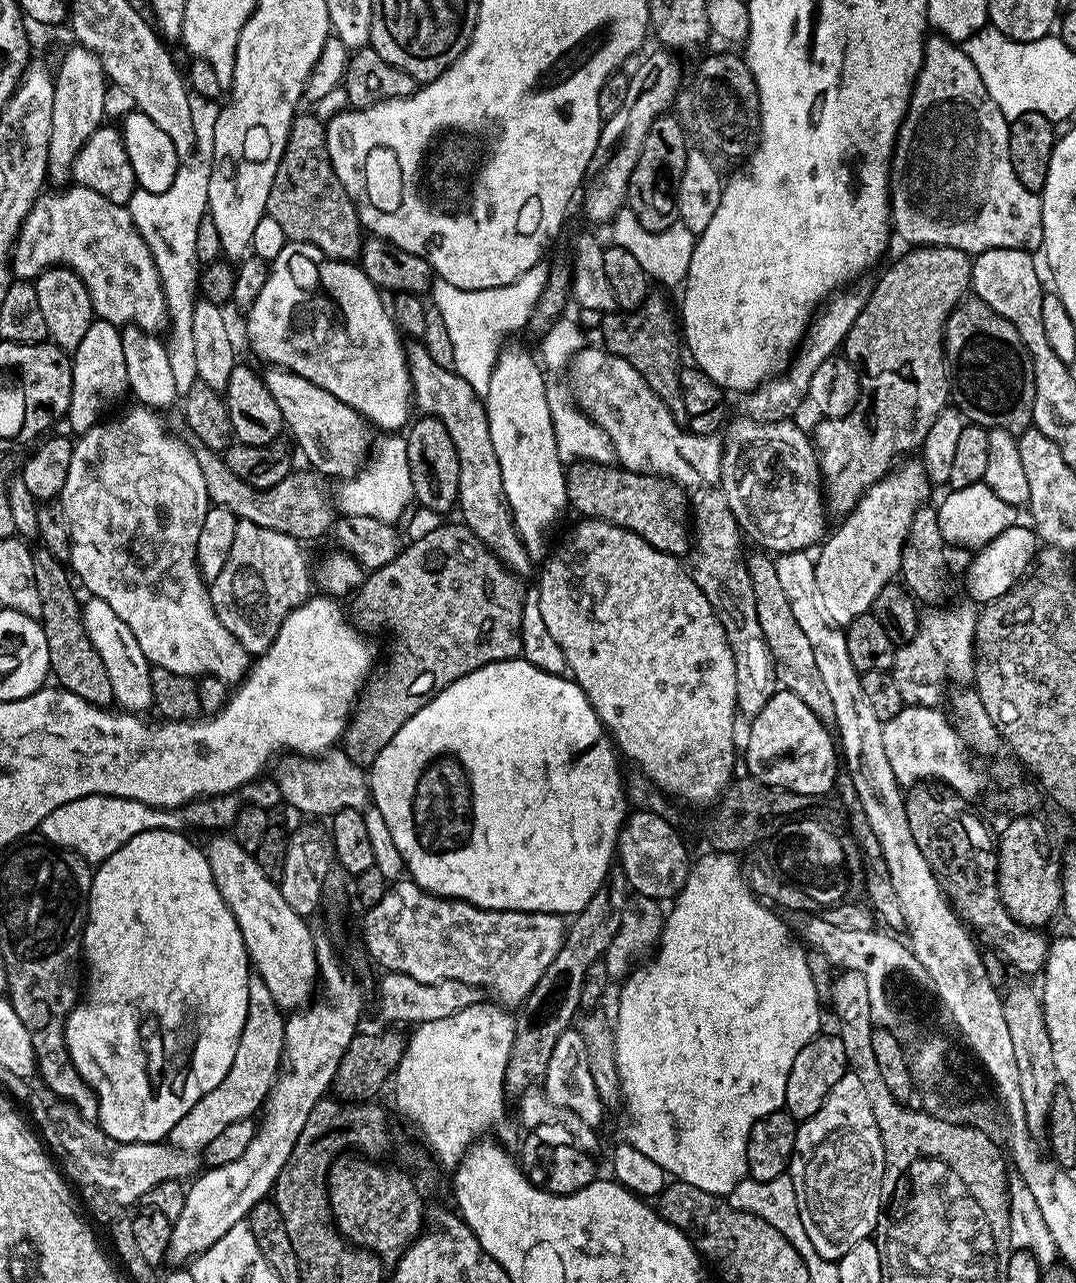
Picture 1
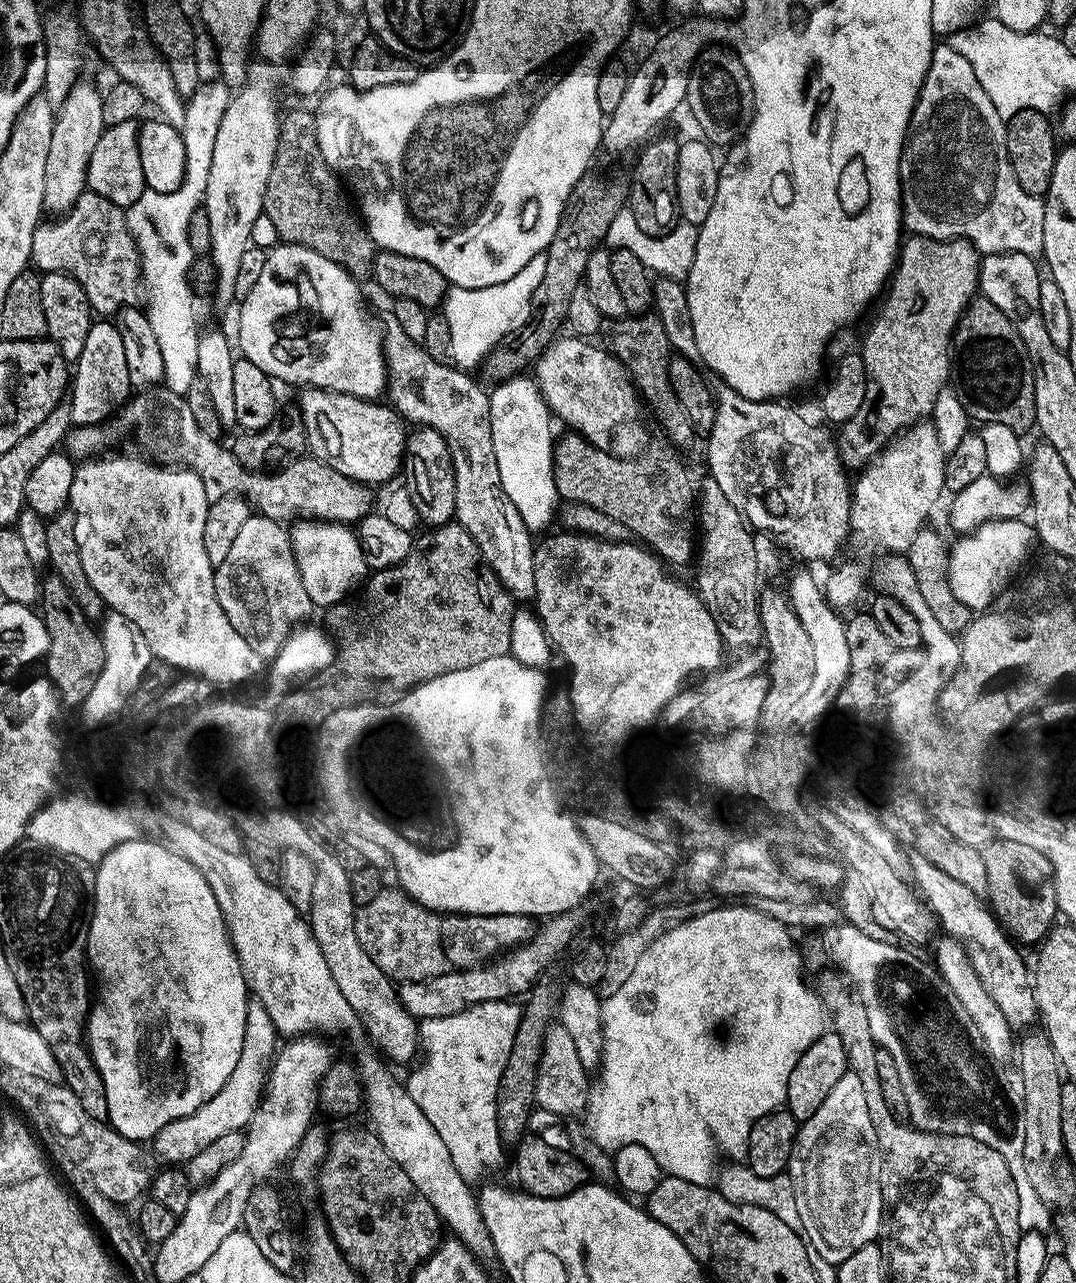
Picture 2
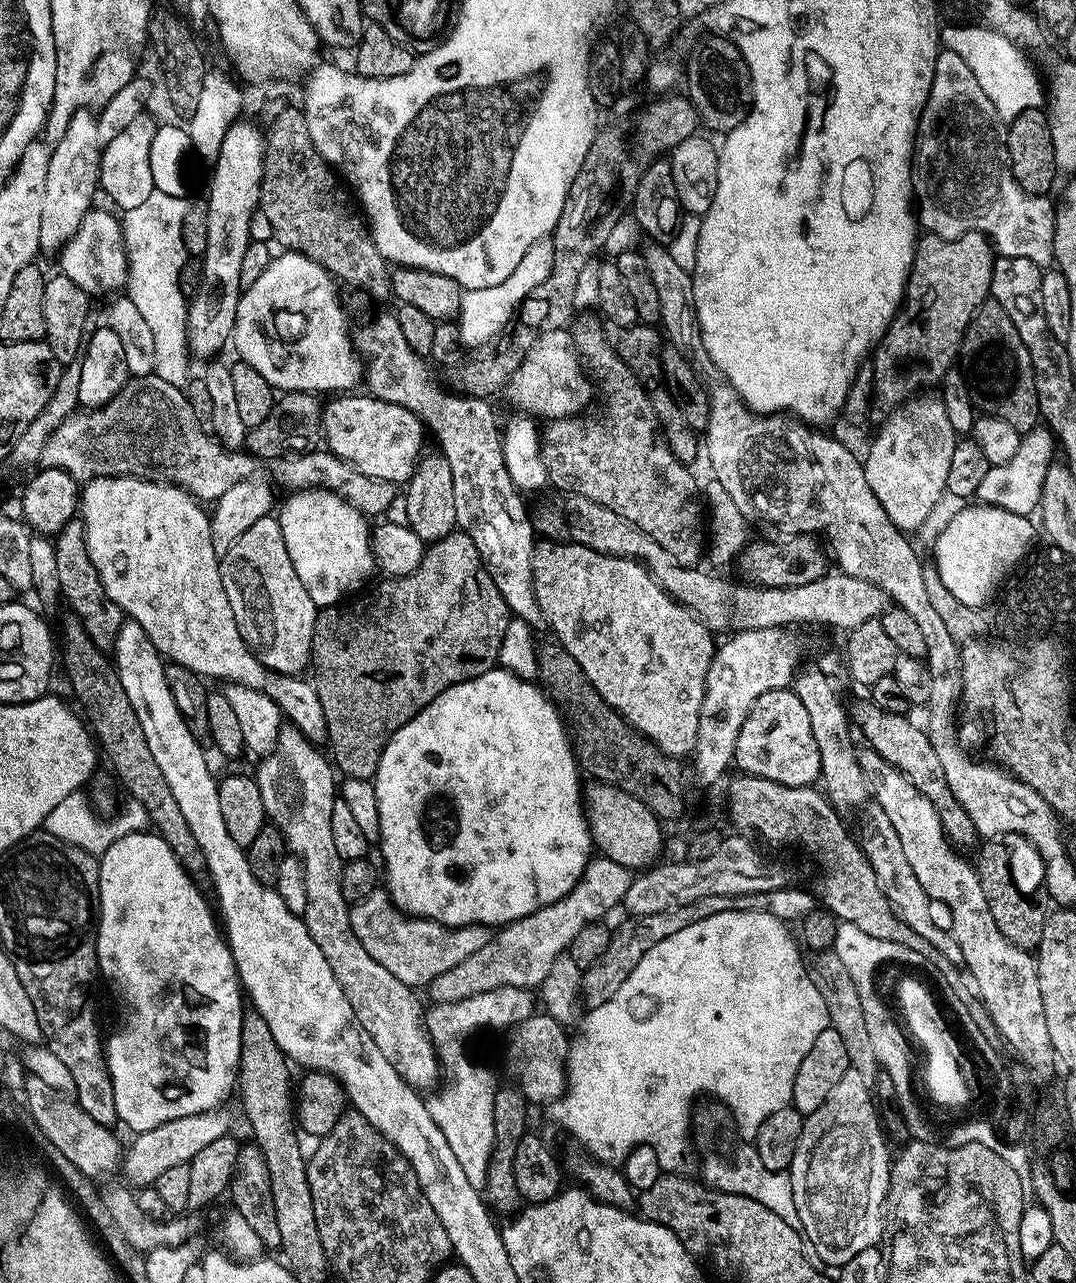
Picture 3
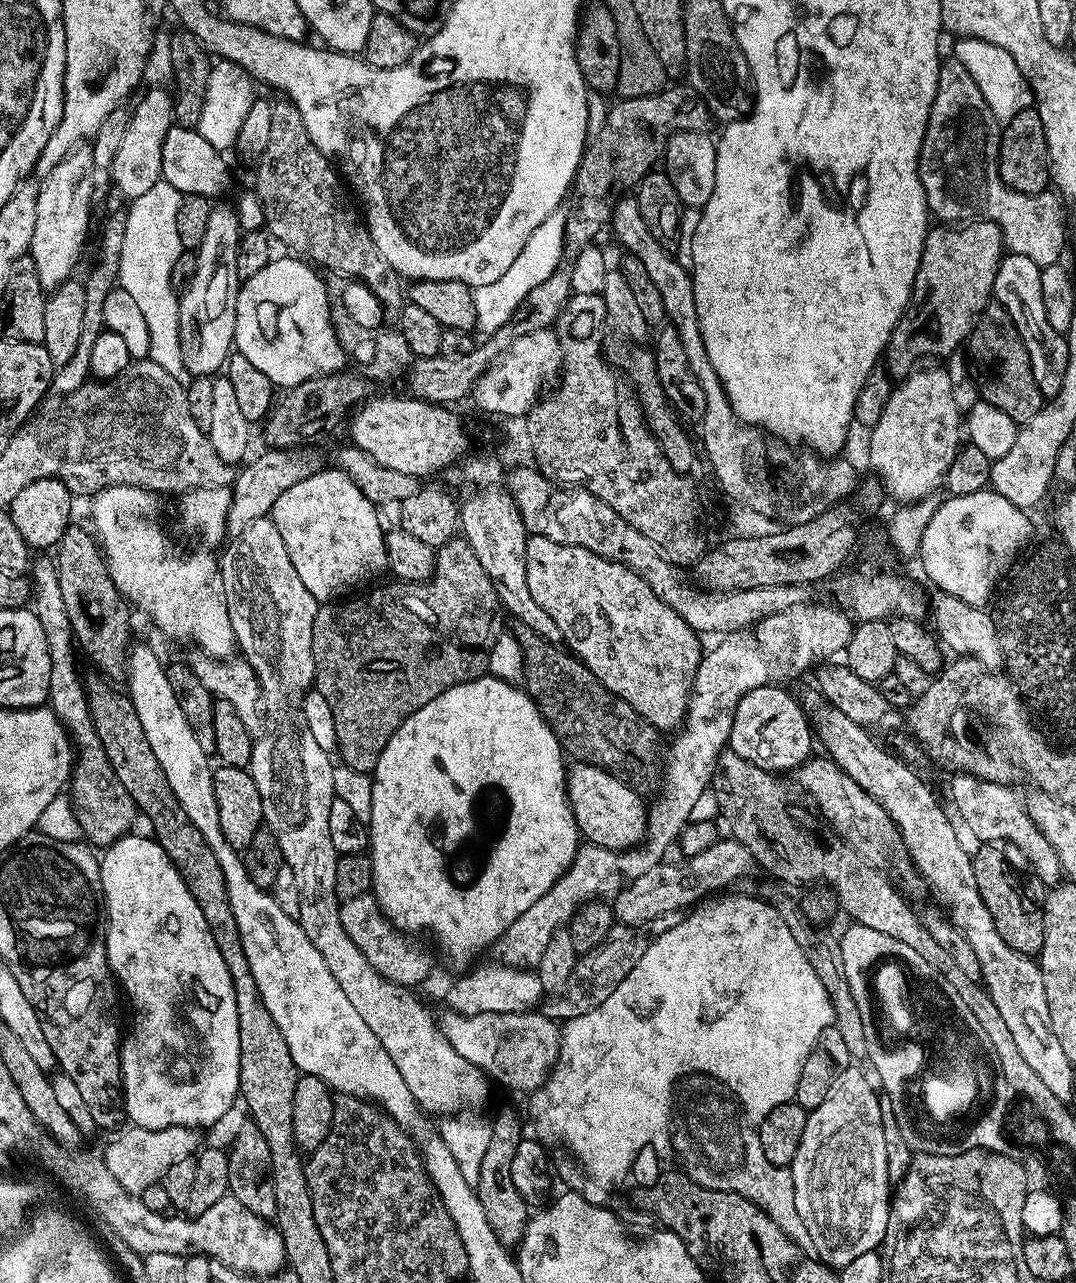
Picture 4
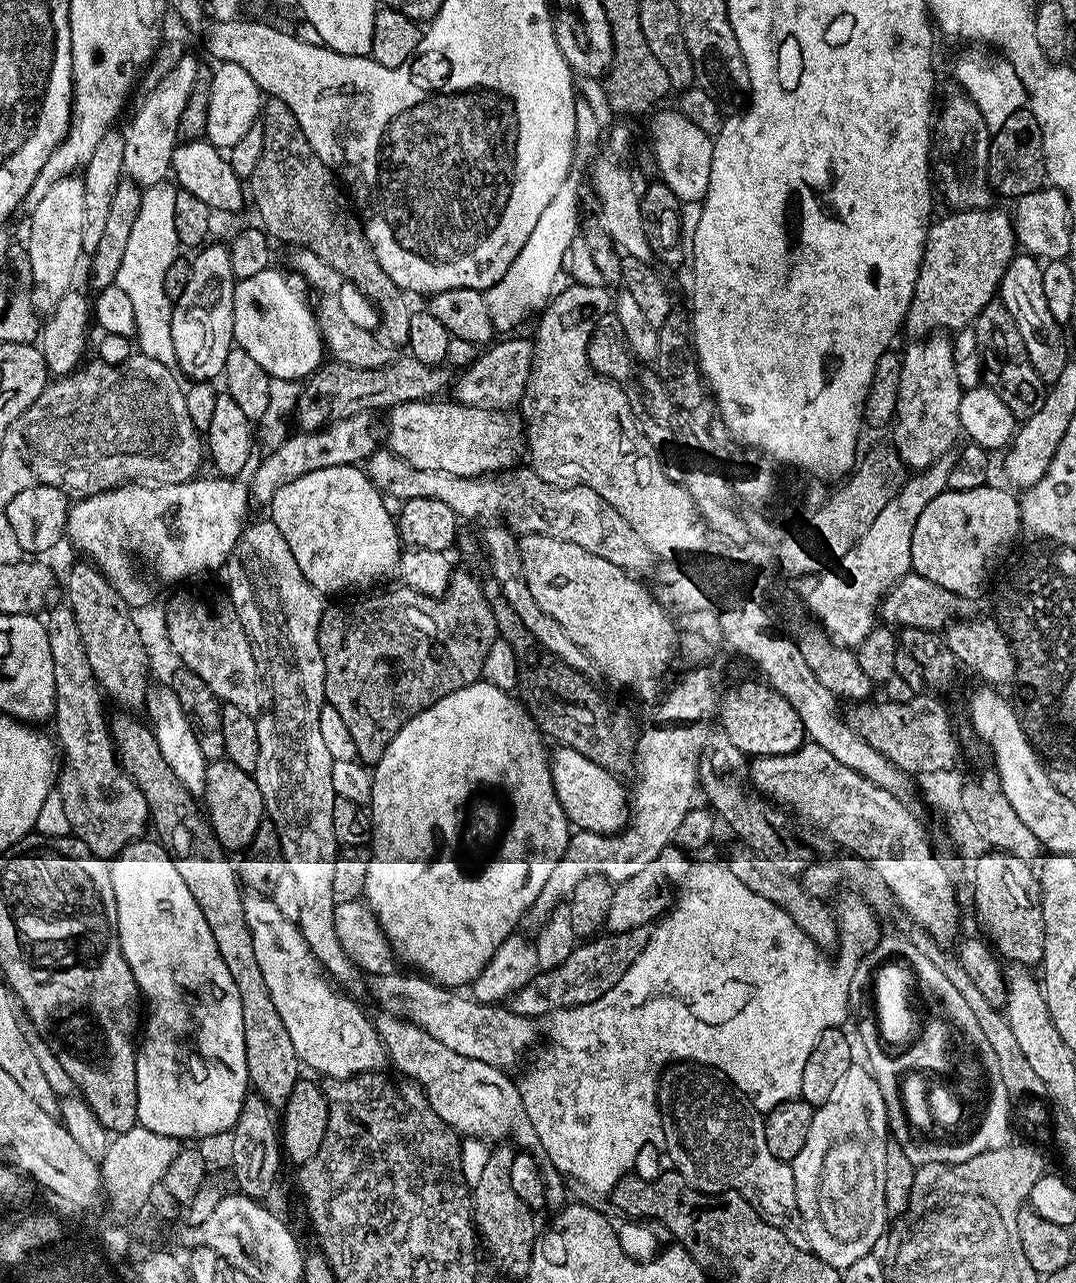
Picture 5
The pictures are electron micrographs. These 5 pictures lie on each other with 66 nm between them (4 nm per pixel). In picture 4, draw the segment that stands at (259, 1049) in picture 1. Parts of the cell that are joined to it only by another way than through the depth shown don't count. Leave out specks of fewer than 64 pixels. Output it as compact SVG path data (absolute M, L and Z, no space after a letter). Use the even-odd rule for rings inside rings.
M128 1126L120 1134L117 1140L112 1140L105 1146L102 1157L106 1169L114 1174L128 1192L135 1194L142 1193L146 1190L146 1186L161 1183L166 1170L170 1170L170 1166L175 1166L183 1160L193 1159L202 1144L201 1133L195 1128L186 1126L166 1126L162 1130L146 1130Z

